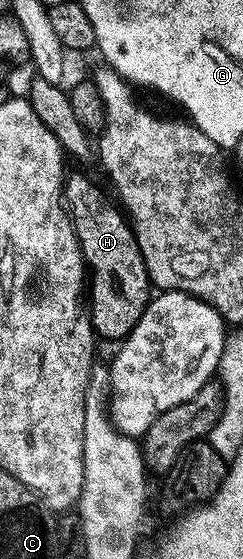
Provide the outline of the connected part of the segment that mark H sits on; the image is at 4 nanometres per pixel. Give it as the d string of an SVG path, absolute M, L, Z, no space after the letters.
M70 171L65 177L63 203L69 213L69 220L73 223L73 229L87 265L89 275L87 280L87 311L89 320L93 324L94 333L100 339L102 336L105 340L120 342L129 335L129 331L145 313L145 307L149 305L151 299L151 285L149 271L137 245L137 235L133 232L132 223L127 219L126 213L115 203L114 197L108 191L106 192L91 177L84 176L81 172Z

